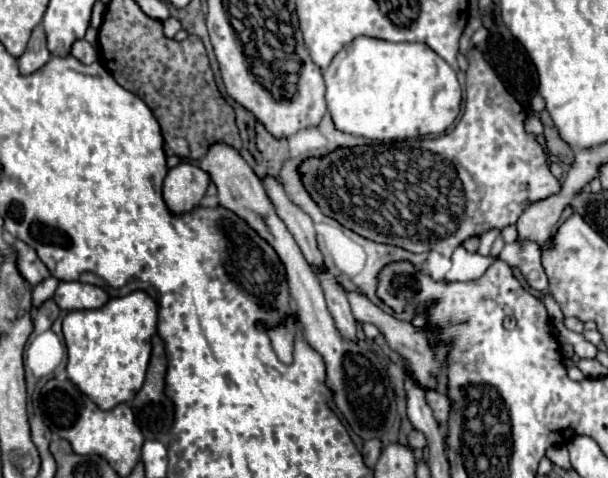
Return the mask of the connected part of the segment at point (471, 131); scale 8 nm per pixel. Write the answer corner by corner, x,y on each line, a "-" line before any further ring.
472,46
466,58
466,108
452,132
428,140
336,148
324,156
306,158
298,166
304,188
320,206
322,214
372,242
400,246
410,252
436,250
450,258
454,248
468,236
482,236
490,228
502,230
516,224
528,204
560,190
560,182
548,170
544,148
536,142
534,134
526,134
524,130
524,108
504,88
496,72
484,60
480,48

